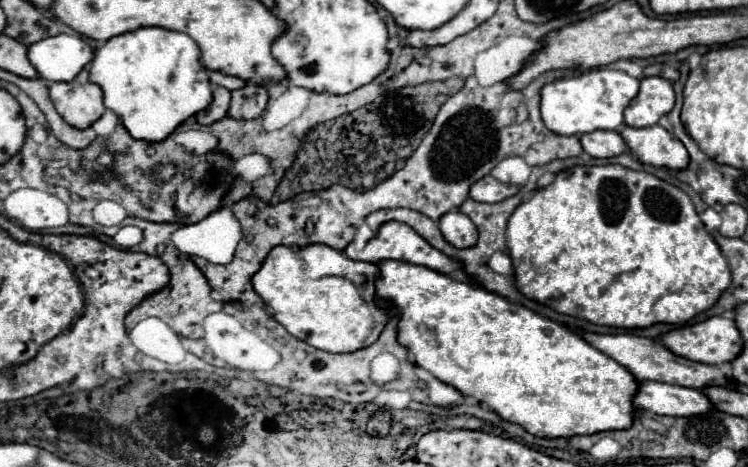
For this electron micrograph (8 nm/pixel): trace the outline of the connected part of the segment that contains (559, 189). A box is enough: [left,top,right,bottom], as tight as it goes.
[506,164,730,328]

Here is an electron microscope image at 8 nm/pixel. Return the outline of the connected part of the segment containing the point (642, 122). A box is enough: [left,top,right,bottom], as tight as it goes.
[624,76,674,126]

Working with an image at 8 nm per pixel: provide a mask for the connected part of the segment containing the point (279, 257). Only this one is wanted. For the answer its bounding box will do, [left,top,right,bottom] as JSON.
[252,244,390,352]

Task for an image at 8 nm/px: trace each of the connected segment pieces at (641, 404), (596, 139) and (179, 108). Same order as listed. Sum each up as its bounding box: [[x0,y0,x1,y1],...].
[[634,380,712,416],[580,130,626,158],[90,26,212,142]]

